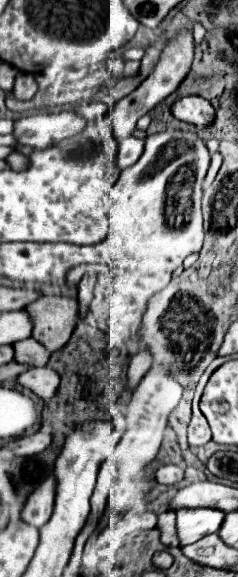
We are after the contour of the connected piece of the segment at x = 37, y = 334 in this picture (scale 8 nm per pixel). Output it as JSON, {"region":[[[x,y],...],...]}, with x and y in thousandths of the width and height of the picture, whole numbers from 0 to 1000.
{"region":[[[176,513],[101,537],[143,562],[134,586],[176,593],[202,610],[252,607],[286,593],[328,558],[328,523],[294,516]]]}

